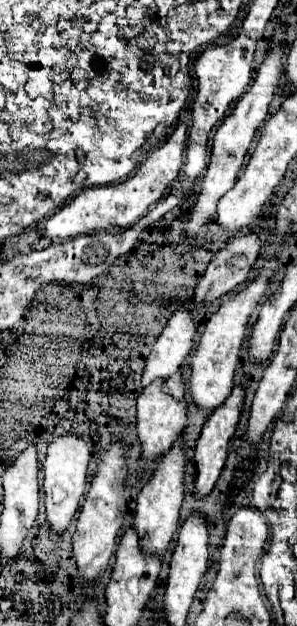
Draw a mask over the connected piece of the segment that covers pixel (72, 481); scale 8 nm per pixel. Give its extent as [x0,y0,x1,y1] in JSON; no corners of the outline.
[42,430,90,534]

